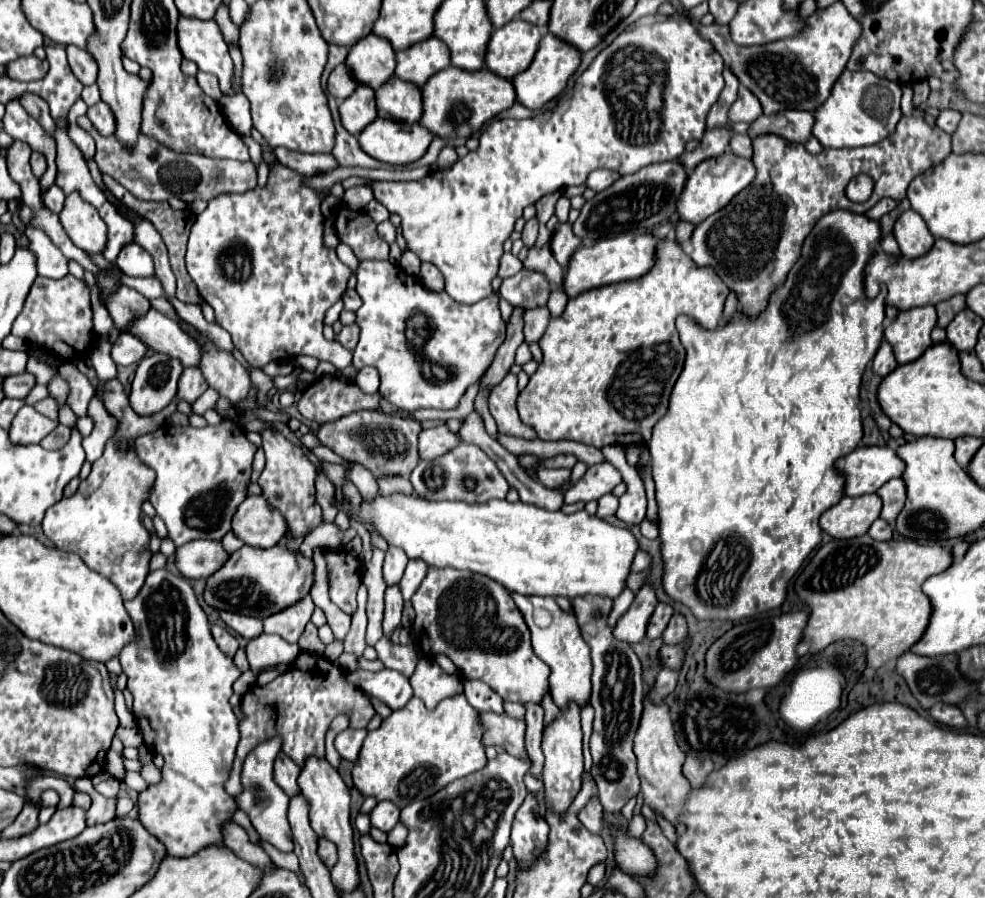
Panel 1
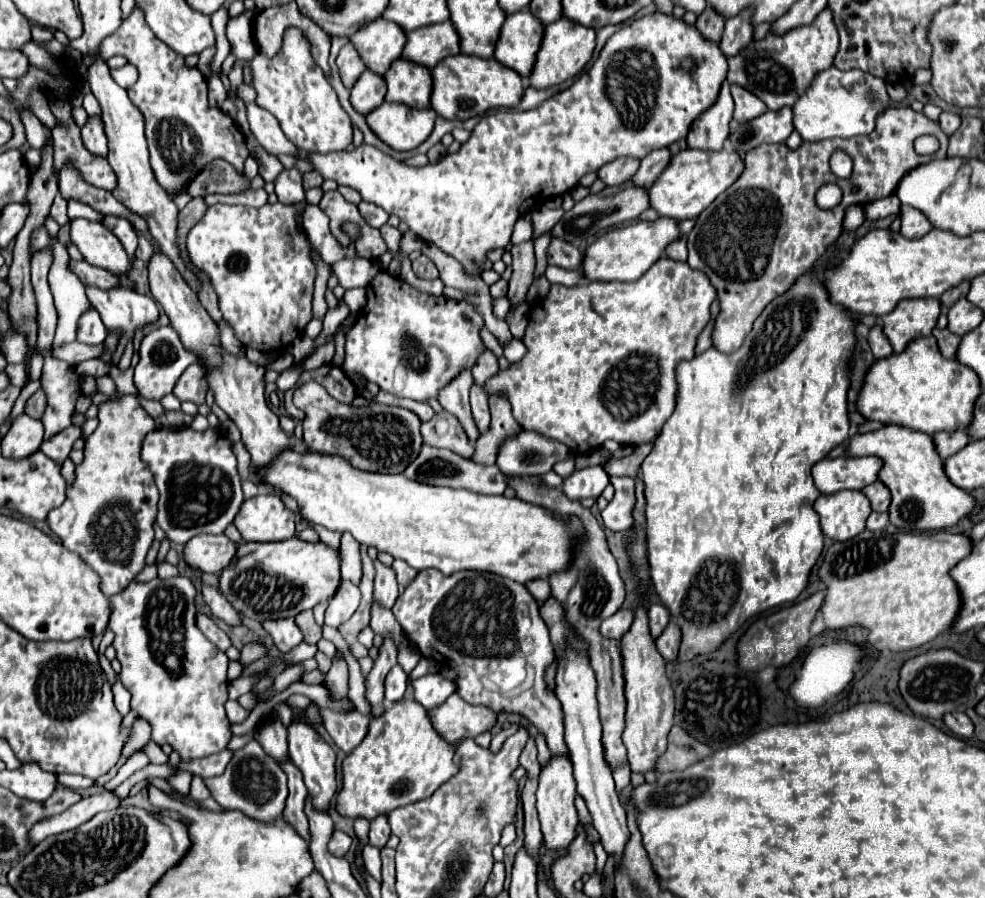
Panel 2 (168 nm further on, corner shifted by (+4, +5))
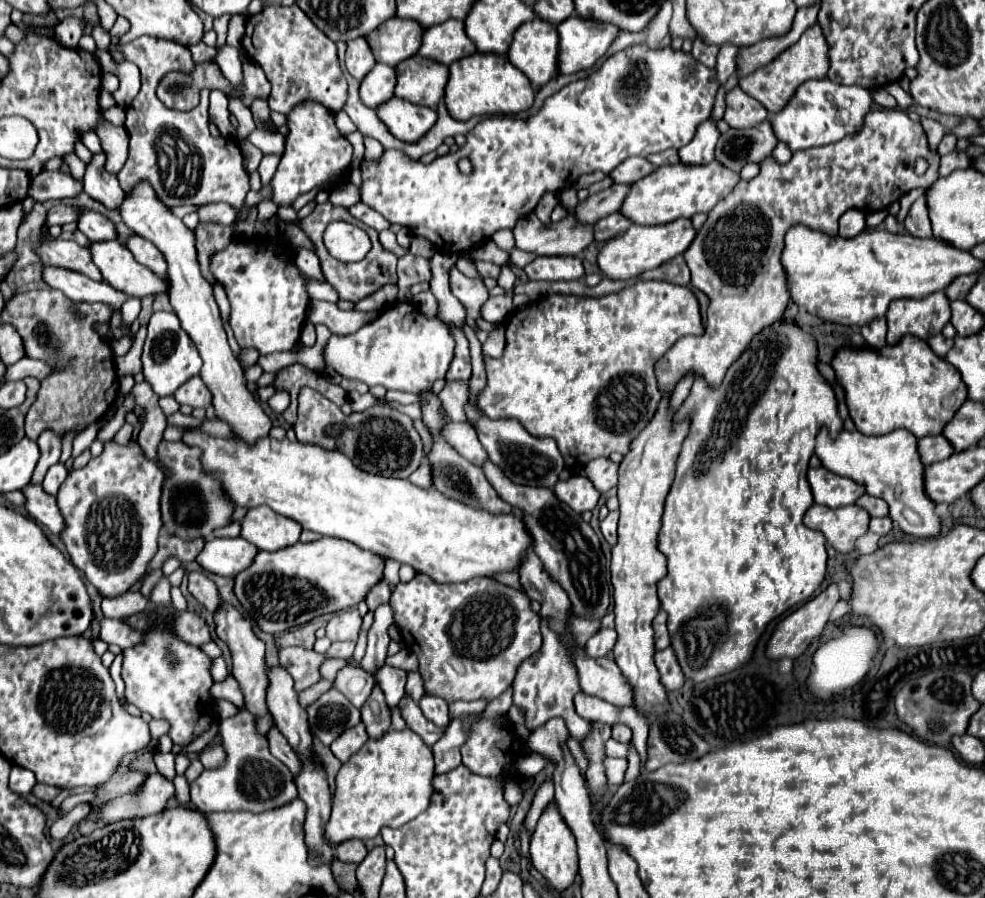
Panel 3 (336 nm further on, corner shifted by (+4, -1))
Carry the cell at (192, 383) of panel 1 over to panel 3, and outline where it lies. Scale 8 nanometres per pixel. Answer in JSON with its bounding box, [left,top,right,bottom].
[173,376,213,408]

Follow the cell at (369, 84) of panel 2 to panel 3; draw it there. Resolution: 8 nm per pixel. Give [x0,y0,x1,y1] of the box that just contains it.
[361,64,397,108]

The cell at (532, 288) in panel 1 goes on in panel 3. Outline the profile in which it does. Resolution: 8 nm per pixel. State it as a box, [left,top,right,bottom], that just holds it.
[481,292,513,322]

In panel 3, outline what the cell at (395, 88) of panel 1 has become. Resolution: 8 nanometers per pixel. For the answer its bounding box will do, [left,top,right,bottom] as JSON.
[395,54,449,108]

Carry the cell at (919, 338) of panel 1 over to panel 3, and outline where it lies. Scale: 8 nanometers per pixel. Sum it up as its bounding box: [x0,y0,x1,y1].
[885,292,951,344]

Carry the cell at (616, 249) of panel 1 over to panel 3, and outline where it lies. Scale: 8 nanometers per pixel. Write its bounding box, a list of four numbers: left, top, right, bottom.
[597,218,697,280]

